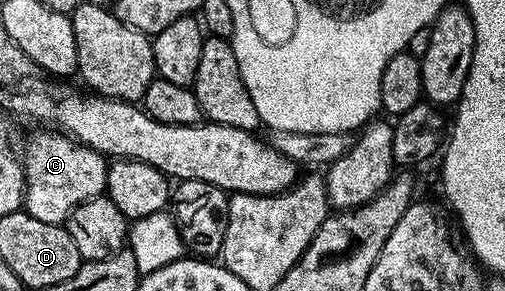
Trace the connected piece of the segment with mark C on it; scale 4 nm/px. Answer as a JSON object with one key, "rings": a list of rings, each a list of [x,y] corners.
{"rings":[[[41,130],[25,144],[23,167],[25,170],[24,211],[39,222],[64,225],[69,215],[83,202],[102,195],[107,182],[109,164],[106,157],[80,144],[72,136],[56,130]]]}

